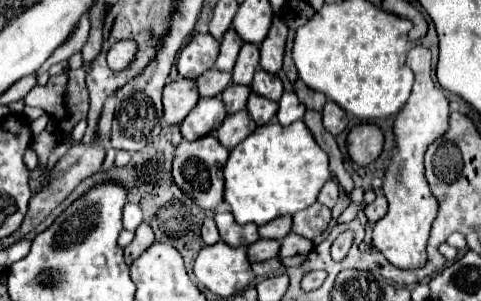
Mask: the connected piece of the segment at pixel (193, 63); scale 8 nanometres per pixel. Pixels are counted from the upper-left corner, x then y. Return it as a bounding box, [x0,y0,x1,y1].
[177,34,219,78]

